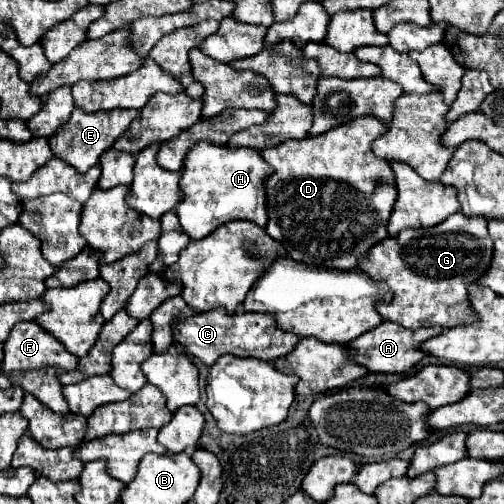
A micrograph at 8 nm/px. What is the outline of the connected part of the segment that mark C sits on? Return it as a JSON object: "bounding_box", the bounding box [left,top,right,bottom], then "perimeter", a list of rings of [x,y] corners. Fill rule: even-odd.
{"bounding_box":[177,309,299,367],"perimeter":[[[213,309],[207,313],[197,313],[189,319],[177,321],[177,341],[185,347],[187,353],[195,355],[197,359],[201,359],[207,367],[211,367],[221,355],[231,353],[235,357],[257,357],[257,359],[265,359],[265,361],[275,361],[281,359],[283,355],[289,355],[295,347],[295,343],[299,343],[299,335],[283,331],[275,317],[269,313],[237,313],[237,315],[229,315],[223,309]]]}

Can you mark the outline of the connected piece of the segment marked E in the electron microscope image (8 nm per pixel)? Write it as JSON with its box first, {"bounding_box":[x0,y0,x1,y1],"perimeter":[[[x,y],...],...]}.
{"bounding_box":[51,109,139,173],"perimeter":[[[75,109],[71,119],[51,135],[51,151],[55,157],[73,165],[77,171],[85,173],[89,167],[99,163],[99,157],[115,143],[115,139],[129,127],[129,123],[139,115],[137,109],[111,109],[111,111],[79,111]]]}

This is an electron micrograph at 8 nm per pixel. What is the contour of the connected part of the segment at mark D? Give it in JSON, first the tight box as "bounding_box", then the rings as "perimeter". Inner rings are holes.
{"bounding_box":[263,115,397,269],"perimeter":[[[363,115],[347,125],[339,125],[325,135],[307,137],[303,141],[285,141],[279,147],[263,149],[263,159],[275,169],[267,179],[267,233],[277,239],[299,263],[313,263],[315,267],[331,269],[357,269],[359,259],[367,251],[389,237],[387,223],[397,199],[395,175],[387,159],[379,159],[371,151],[371,143],[387,133],[387,125],[373,115]]]}

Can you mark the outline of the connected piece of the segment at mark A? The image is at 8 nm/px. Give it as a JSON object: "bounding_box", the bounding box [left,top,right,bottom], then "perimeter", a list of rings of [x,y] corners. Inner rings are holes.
{"bounding_box":[347,321,443,373],"perimeter":[[[383,321],[379,327],[359,335],[359,339],[351,341],[347,347],[351,353],[355,353],[355,361],[363,363],[363,367],[367,367],[373,373],[409,373],[423,357],[427,357],[425,351],[421,351],[421,345],[439,335],[443,329],[441,327],[427,327],[427,329],[405,329],[393,321]]]}

